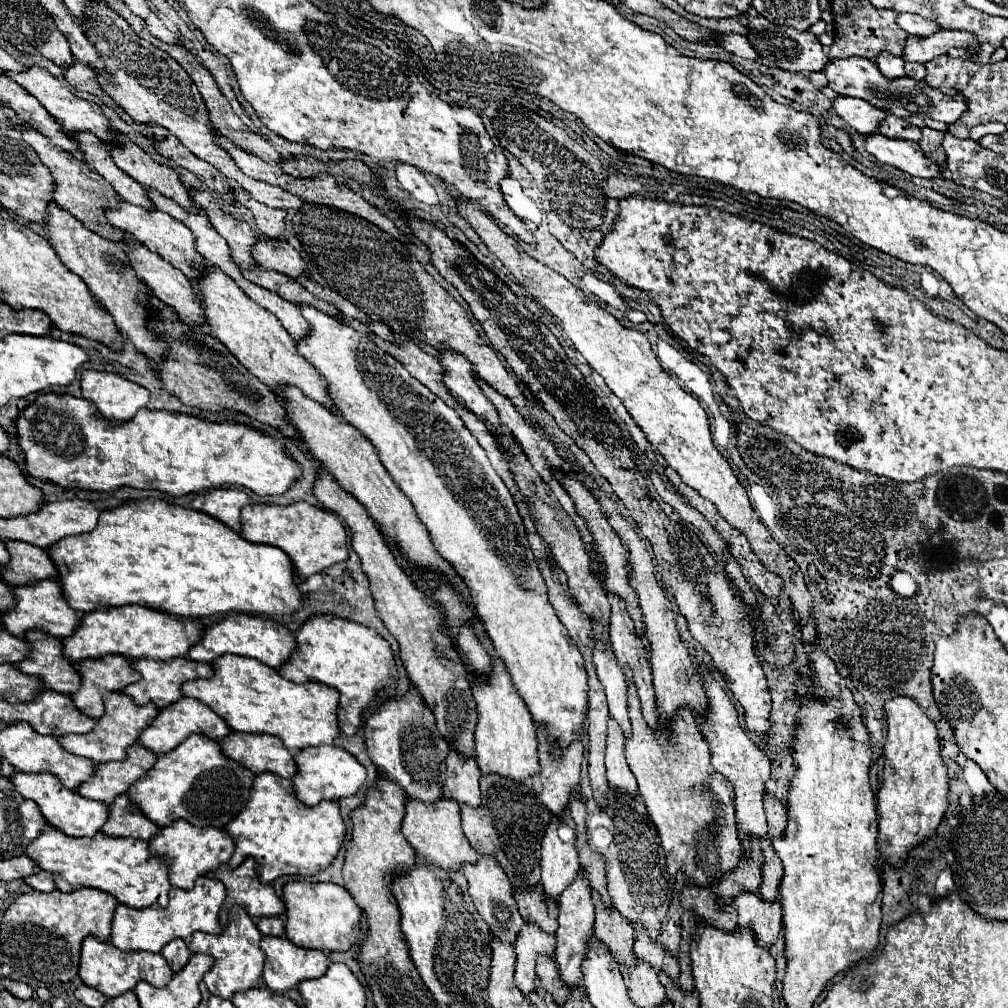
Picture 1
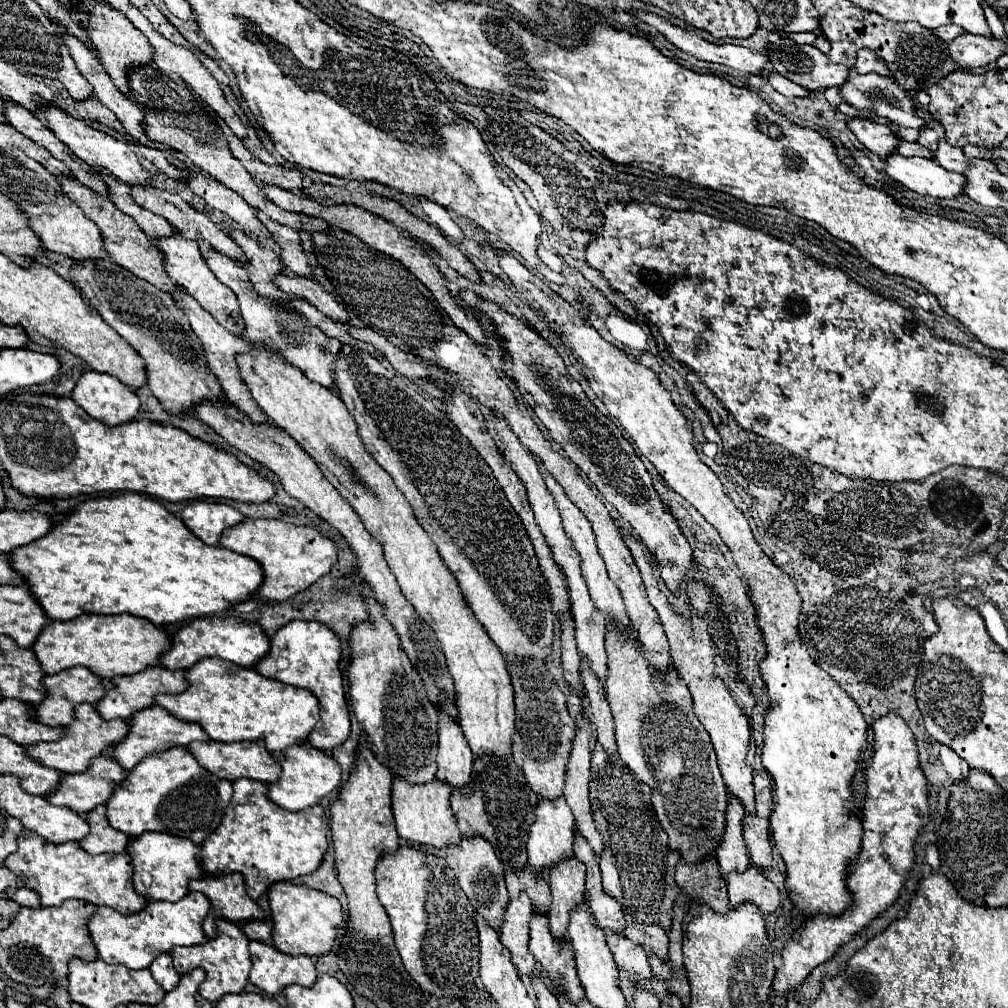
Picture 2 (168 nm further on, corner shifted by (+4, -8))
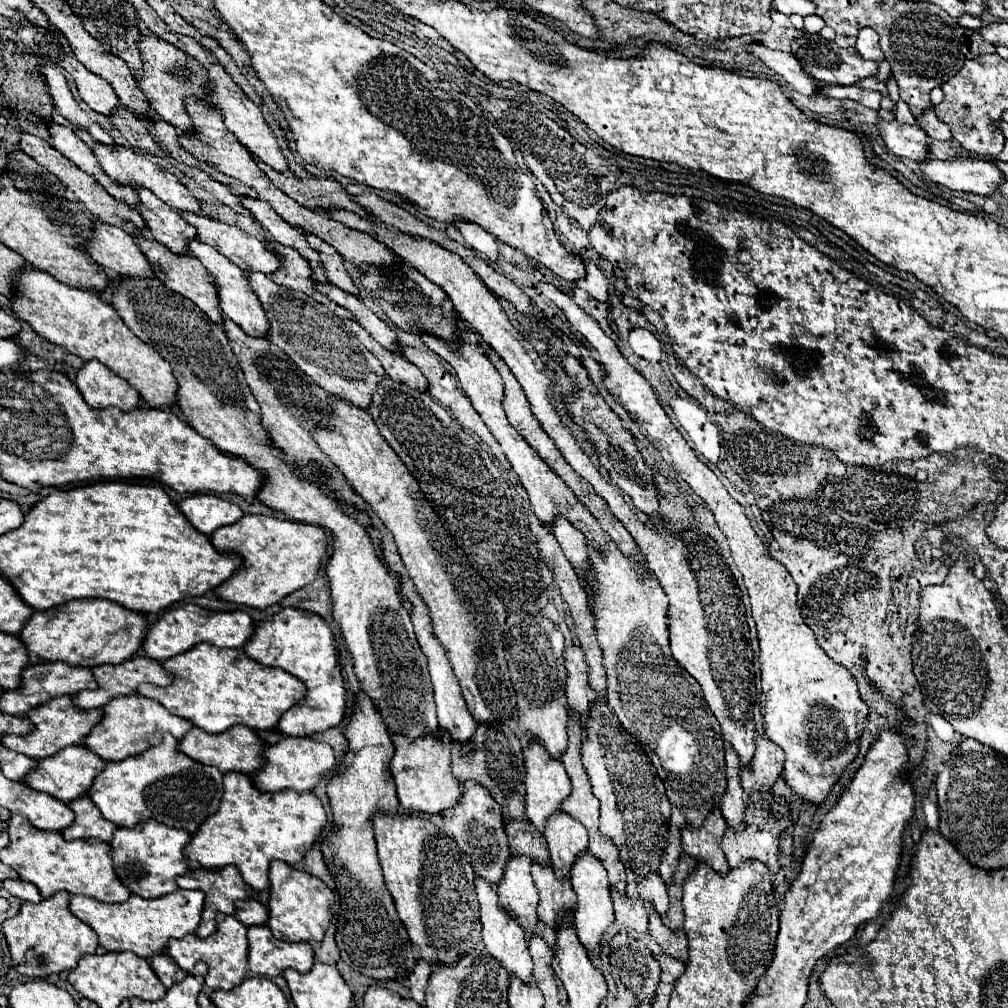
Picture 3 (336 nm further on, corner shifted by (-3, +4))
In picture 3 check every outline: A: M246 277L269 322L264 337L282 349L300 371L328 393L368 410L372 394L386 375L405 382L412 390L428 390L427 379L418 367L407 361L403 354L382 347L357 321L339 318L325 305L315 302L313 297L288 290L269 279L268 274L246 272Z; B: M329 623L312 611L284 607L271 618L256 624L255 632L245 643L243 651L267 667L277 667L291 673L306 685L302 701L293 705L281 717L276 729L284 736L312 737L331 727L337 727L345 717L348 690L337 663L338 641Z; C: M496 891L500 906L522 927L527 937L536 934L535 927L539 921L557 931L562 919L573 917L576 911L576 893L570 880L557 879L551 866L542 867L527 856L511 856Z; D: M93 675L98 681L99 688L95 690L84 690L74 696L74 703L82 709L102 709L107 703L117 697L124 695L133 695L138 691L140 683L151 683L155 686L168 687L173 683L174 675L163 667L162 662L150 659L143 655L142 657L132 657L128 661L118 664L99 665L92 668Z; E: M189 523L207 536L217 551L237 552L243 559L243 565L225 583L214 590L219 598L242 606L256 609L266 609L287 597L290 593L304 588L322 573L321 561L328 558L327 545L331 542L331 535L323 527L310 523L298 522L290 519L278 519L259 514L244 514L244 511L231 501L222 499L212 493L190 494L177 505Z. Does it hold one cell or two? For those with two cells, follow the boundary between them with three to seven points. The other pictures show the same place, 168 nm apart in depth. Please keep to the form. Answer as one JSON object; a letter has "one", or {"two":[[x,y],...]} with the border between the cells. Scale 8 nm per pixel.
{"A":{"two":[[340,318],[340,322],[378,360],[386,374]]},"B":"one","C":{"two":[[532,862],[530,874],[537,892],[535,912],[539,920]]},"D":"one","E":{"two":[[244,515],[230,524],[220,526],[210,536]]}}

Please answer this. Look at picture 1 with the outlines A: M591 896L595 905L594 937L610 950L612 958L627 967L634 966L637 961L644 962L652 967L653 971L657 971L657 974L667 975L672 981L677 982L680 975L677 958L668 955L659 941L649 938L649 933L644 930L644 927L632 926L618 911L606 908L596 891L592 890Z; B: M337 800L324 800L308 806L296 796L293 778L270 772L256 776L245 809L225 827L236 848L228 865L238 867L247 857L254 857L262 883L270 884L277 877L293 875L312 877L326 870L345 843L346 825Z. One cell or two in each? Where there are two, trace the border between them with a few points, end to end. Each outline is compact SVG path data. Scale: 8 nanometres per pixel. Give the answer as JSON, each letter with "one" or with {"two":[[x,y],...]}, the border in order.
{"A":{"two":[[635,926],[632,950],[638,960]]},"B":"one"}

